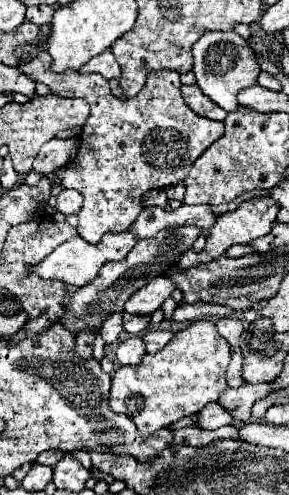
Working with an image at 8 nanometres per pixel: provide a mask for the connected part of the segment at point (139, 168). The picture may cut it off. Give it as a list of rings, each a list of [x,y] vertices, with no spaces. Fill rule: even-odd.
[[[38,46],[36,58],[20,64],[18,70],[46,84],[58,96],[80,96],[90,104],[90,118],[78,136],[78,154],[68,166],[58,170],[62,186],[74,188],[84,196],[76,228],[90,244],[96,244],[106,232],[128,230],[142,210],[142,196],[148,190],[184,182],[194,160],[224,134],[224,122],[202,118],[188,108],[181,95],[180,74],[174,70],[150,72],[144,88],[126,100],[112,96],[102,74],[52,72],[48,68],[48,52],[42,46]]]

